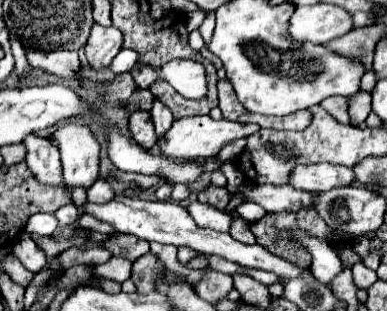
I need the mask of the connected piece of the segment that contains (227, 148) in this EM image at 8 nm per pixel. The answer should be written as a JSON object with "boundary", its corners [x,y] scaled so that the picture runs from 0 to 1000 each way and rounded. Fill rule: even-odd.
{"boundary":[[[623,444],[584,463],[563,495],[566,511],[576,524],[605,514],[625,492],[636,463],[638,444]]]}

